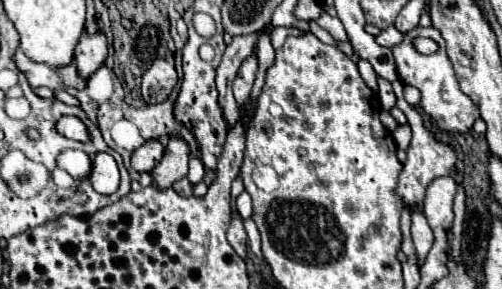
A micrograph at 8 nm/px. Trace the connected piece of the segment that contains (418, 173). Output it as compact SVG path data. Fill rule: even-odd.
M394 81L392 83L394 87L394 93L398 97L398 103L396 107L406 115L408 123L410 123L410 129L412 129L412 141L408 145L408 159L404 163L404 169L400 173L400 185L398 185L398 195L402 197L402 201L406 205L424 205L424 193L426 193L426 187L436 179L436 177L442 177L442 175L448 175L452 171L452 167L456 165L456 149L452 145L446 145L442 143L440 139L436 139L436 135L426 129L424 125L424 119L420 115L420 111L412 105L406 103L406 99L400 95L400 81Z

